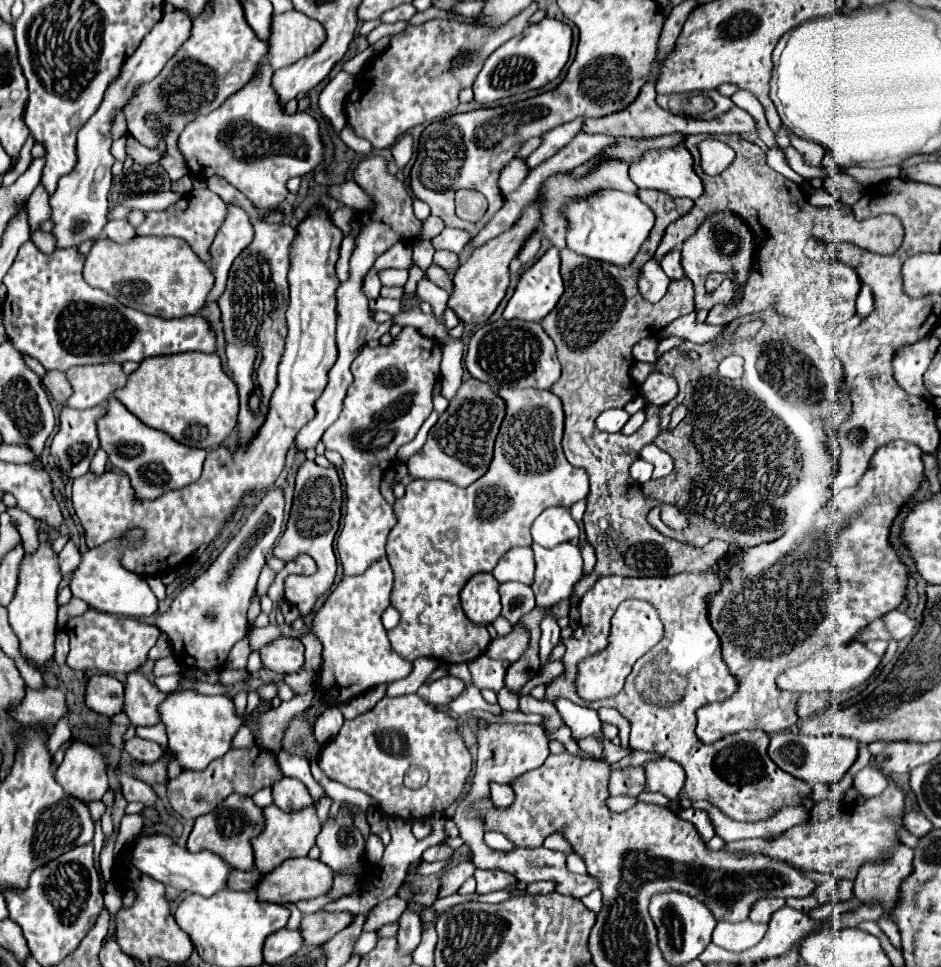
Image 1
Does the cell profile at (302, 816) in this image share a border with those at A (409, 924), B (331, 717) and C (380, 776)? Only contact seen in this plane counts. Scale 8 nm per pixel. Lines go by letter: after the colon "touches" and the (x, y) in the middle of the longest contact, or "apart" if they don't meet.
A: apart
B: apart
C: apart

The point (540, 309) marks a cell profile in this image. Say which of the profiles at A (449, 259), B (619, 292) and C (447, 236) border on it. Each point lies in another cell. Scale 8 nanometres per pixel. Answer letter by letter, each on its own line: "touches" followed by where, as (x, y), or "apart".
A: apart
B: touches (563, 287)
C: apart

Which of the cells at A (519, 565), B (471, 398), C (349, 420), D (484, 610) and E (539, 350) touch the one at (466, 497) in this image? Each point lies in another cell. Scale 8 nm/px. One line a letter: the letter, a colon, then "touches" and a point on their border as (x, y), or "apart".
A: touches (506, 552)
B: touches (491, 457)
C: touches (390, 530)
D: touches (461, 603)
E: touches (522, 388)

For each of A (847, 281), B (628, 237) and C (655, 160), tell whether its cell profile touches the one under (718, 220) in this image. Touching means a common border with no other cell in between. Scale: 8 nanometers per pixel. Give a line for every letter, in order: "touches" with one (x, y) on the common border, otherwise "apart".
A: touches (748, 227)
B: apart
C: apart

